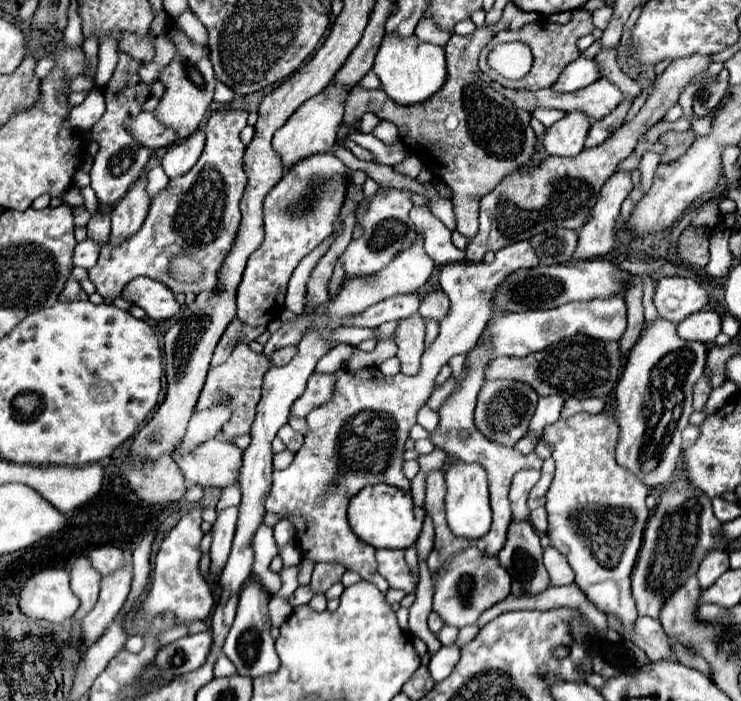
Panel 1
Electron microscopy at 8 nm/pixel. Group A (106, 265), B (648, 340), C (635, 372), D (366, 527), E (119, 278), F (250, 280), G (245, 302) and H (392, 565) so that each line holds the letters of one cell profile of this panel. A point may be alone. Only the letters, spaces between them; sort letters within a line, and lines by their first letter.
A E
B C
D
F G
H

